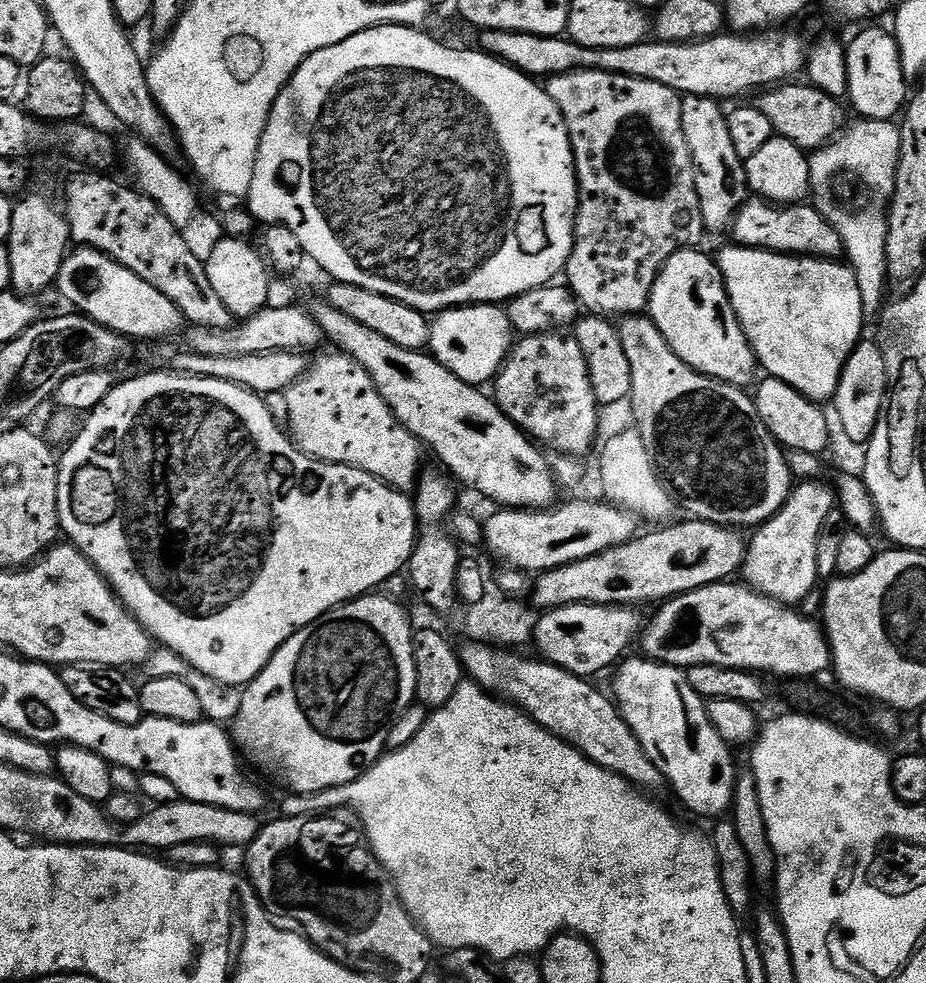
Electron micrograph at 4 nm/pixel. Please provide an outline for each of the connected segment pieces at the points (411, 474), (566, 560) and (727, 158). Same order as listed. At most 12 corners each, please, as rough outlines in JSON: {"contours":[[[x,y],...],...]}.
{"contours":[[[351,356],[284,393],[301,452],[408,494],[422,445]],[[572,500],[504,508],[482,544],[507,567],[548,572],[622,546],[637,517]],[[684,96],[682,130],[704,227],[720,232],[749,199],[721,101]]]}

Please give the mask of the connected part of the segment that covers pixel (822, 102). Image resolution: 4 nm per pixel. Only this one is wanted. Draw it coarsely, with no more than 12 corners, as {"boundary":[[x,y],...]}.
{"boundary":[[811,83],[755,97],[775,135],[800,149],[832,143],[841,101]]}

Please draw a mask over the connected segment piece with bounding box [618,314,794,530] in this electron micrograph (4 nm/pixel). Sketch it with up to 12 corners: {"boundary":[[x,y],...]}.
{"boundary":[[621,319],[635,427],[689,517],[737,530],[792,495],[745,389]]}

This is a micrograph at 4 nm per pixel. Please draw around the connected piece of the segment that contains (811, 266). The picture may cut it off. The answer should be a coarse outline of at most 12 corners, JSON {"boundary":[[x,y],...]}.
{"boundary":[[731,247],[759,367],[831,401],[865,335],[851,267]]}

